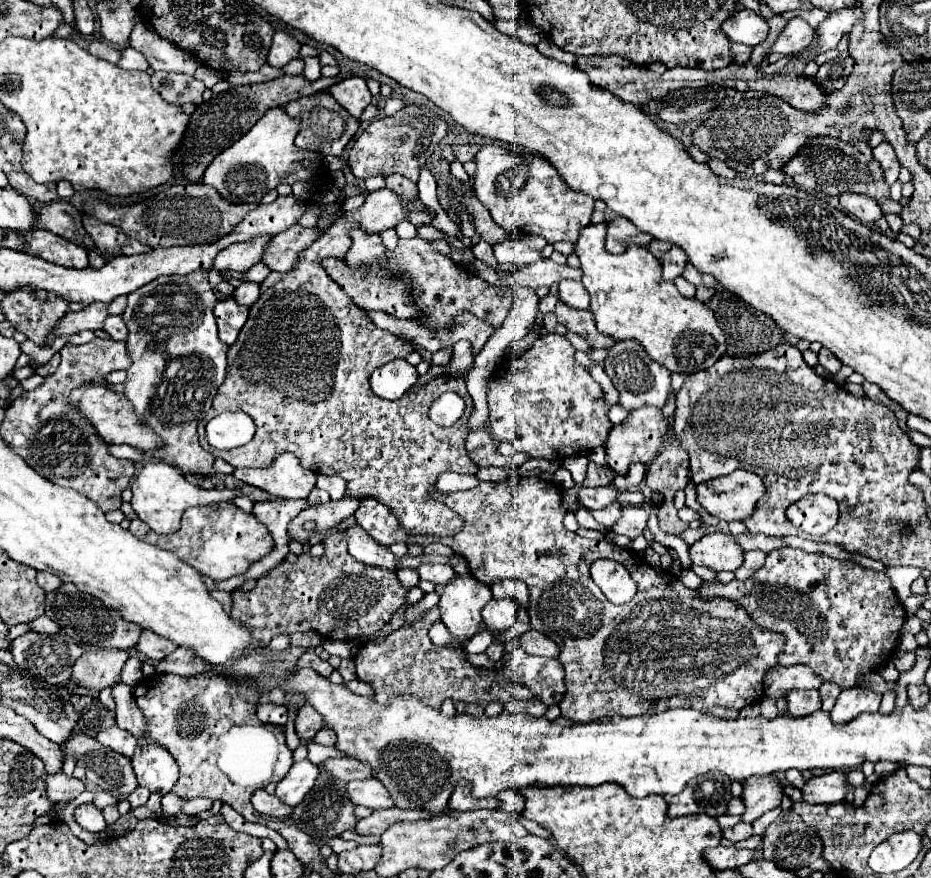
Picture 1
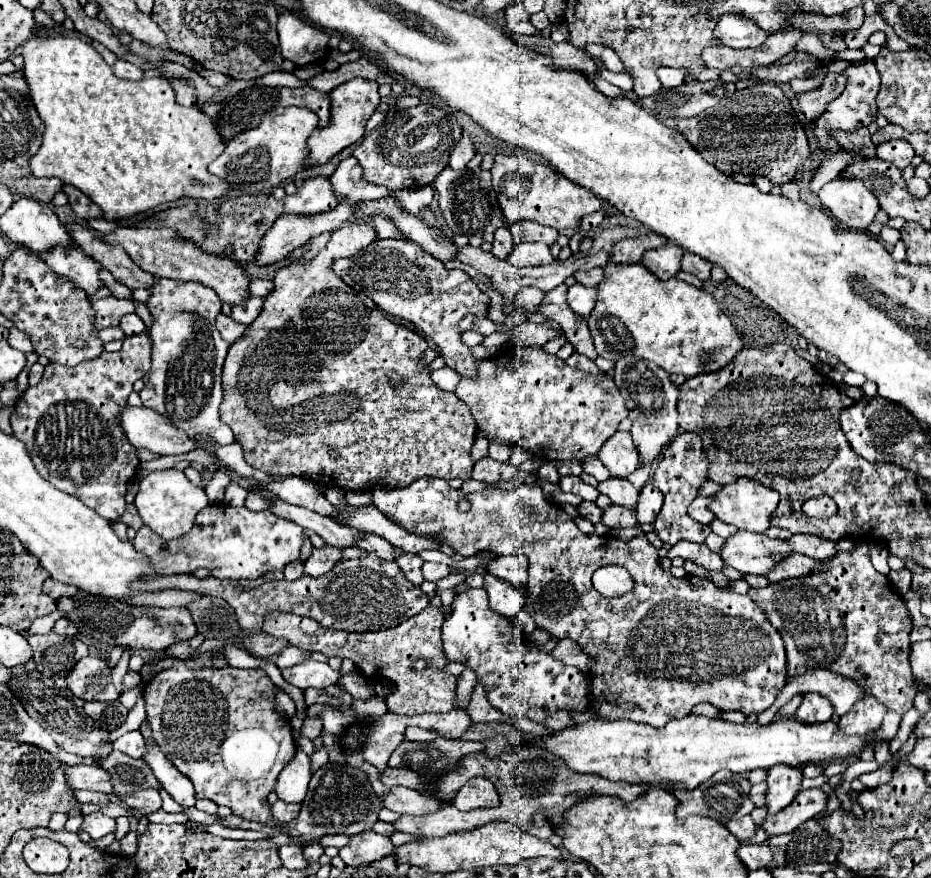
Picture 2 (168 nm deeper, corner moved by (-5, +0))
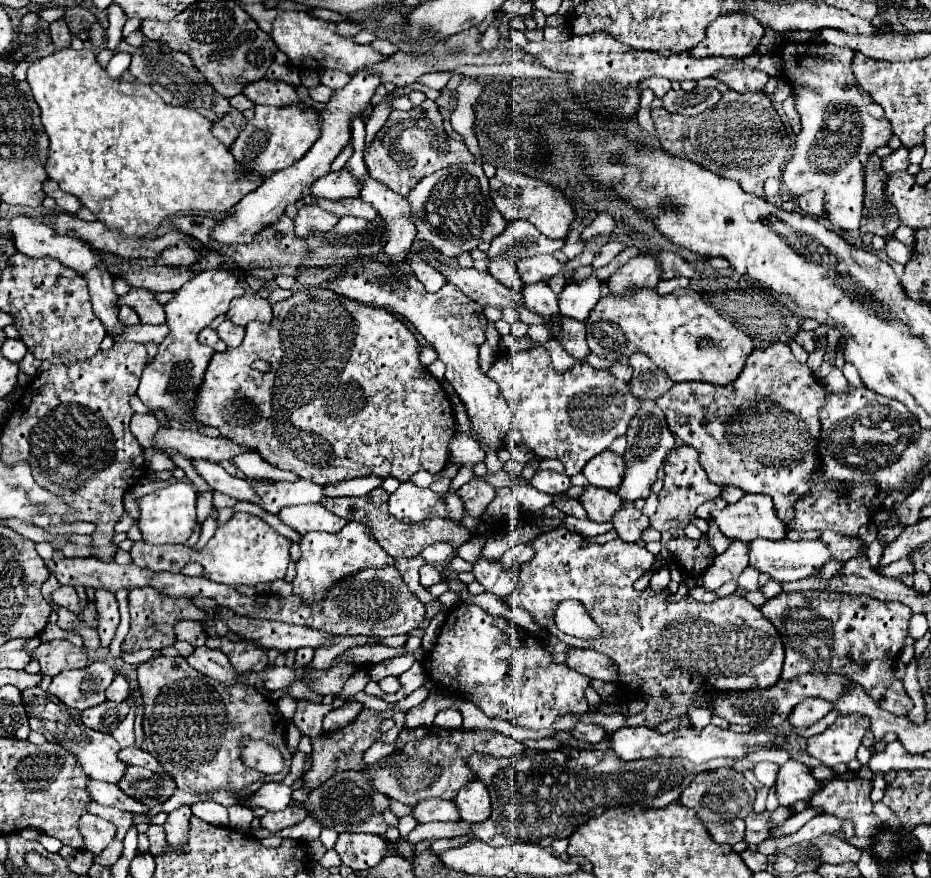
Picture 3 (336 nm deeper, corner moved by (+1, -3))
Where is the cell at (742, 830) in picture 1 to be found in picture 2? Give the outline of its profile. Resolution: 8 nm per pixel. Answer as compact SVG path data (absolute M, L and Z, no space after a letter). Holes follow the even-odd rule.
M746 815L746 817L738 819L738 821L730 821L726 827L728 827L728 831L730 831L738 841L744 841L744 839L752 837L754 831L756 831L756 825L754 825L754 821L752 821L750 815Z

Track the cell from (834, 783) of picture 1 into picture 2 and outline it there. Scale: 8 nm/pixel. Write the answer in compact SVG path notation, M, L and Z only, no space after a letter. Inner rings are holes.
M822 789L800 791L786 809L778 811L776 815L768 815L760 827L766 831L768 837L792 833L802 823L806 823L808 819L814 819L818 813L822 813L826 809L826 801L828 799Z

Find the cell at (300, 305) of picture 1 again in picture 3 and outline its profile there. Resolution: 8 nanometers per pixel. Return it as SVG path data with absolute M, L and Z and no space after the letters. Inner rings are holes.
M310 288L310 294L292 294L290 298L276 302L272 306L272 322L248 322L246 326L246 336L238 348L228 348L222 354L214 354L210 360L210 366L206 370L206 382L202 382L202 398L198 398L198 420L208 426L216 426L228 440L236 442L238 446L246 446L254 452L258 452L268 464L290 470L298 474L304 480L310 480L318 486L324 484L336 484L344 480L354 480L354 478L364 478L364 476L378 476L378 478L398 478L400 482L406 482L416 474L418 470L428 470L432 474L438 474L446 468L450 460L450 438L456 434L456 420L454 420L454 408L450 400L446 398L446 392L442 390L440 382L420 364L420 344L416 336L388 310L372 308L366 304L360 304L356 300L350 300L346 296L334 294L328 288ZM256 360L266 360L272 370L262 372L254 370L252 364Z

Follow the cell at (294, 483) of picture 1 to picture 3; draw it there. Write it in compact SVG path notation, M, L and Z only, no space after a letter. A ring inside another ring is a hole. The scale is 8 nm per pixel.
M300 504L300 506L286 506L280 510L280 520L292 526L298 534L306 534L312 530L336 534L342 530L348 520L332 514L322 504Z

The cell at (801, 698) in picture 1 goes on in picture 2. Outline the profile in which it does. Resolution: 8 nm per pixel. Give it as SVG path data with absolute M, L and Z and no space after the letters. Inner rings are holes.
M806 693L802 705L796 711L796 719L812 725L812 723L830 721L832 713L834 713L834 707L826 697L822 697L818 693Z

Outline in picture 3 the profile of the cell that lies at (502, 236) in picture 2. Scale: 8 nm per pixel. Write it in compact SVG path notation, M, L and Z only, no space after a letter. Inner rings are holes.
M494 256L494 258L488 258L488 272L498 278L498 282L502 282L506 288L510 290L520 290L522 286L522 280L518 278L518 270L512 262L508 262L506 258L502 256Z

